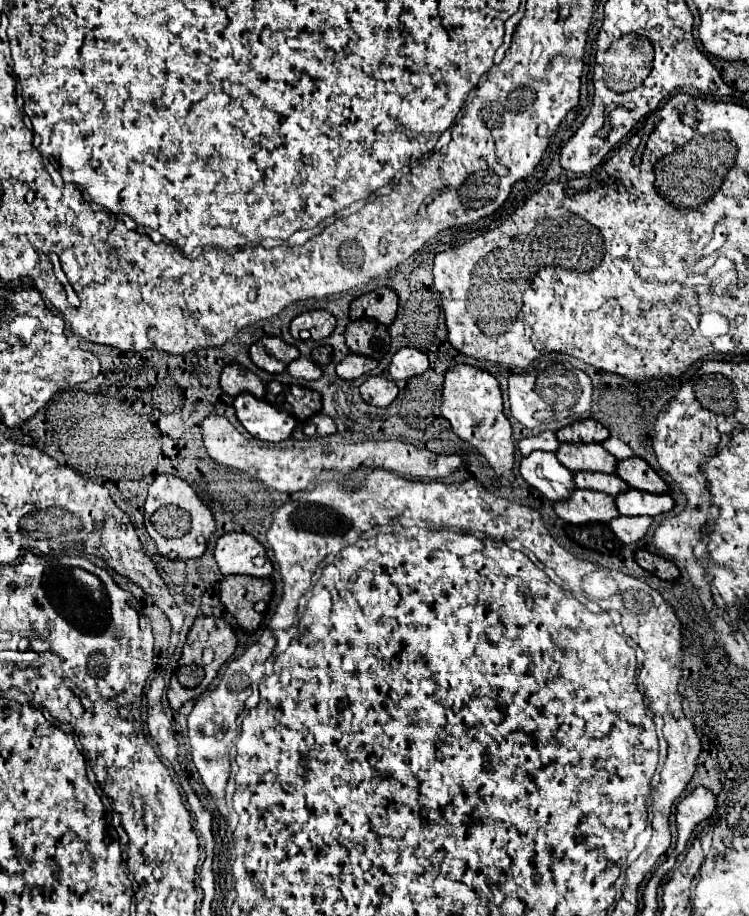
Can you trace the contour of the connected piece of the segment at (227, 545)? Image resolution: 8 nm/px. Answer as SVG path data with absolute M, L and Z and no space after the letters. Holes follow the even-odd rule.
M244 533L222 535L216 541L216 561L224 575L252 575L270 577L274 573L272 561L266 557L266 549L258 539ZM258 559L264 559L258 563Z

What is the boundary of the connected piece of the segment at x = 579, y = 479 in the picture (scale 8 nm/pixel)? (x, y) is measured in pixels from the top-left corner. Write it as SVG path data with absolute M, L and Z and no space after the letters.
M574 473L576 487L578 489L590 489L590 491L600 491L606 495L620 495L628 491L628 483L624 483L618 475L596 475L596 473Z

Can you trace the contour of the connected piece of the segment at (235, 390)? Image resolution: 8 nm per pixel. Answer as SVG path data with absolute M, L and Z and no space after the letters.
M226 365L222 375L220 375L220 385L224 389L226 395L236 397L240 393L250 393L256 399L264 399L266 395L266 385L258 379L258 375L254 375L252 371L248 371L242 365Z

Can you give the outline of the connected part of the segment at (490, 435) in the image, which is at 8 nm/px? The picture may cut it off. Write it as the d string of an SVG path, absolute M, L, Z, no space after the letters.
M456 365L444 375L442 395L444 403L440 411L450 421L452 431L476 447L498 475L510 471L514 465L514 437L510 423L502 413L502 393L496 377L470 365Z

